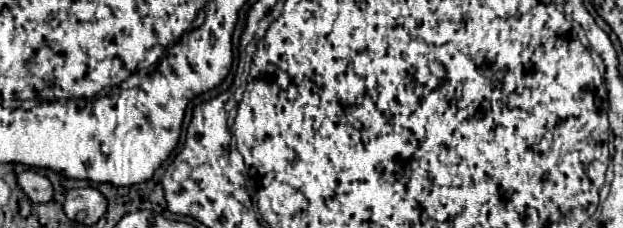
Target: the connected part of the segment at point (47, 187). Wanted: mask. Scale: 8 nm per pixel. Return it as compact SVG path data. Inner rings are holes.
M24 171L18 175L18 183L32 203L48 203L52 199L54 191L44 175L38 175L34 171Z

